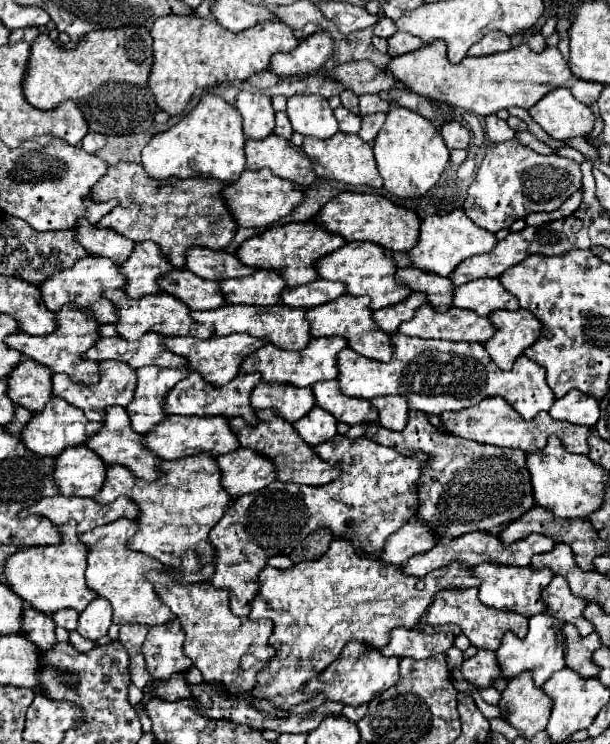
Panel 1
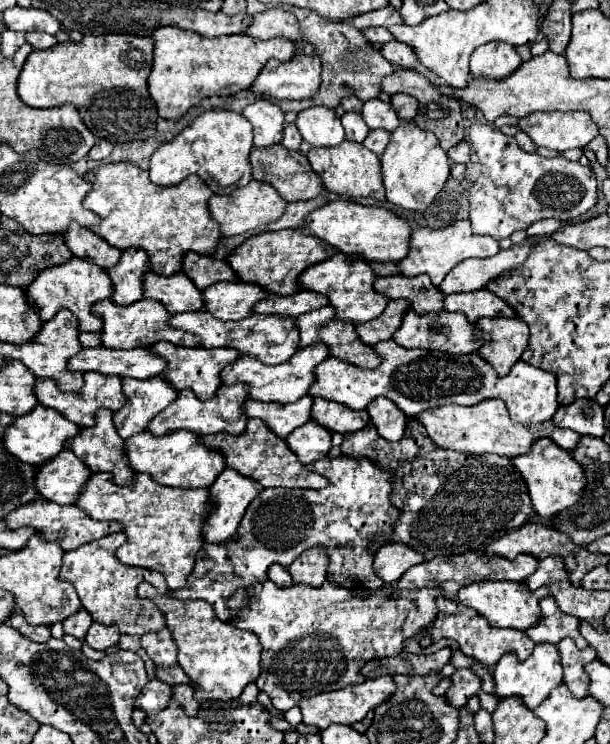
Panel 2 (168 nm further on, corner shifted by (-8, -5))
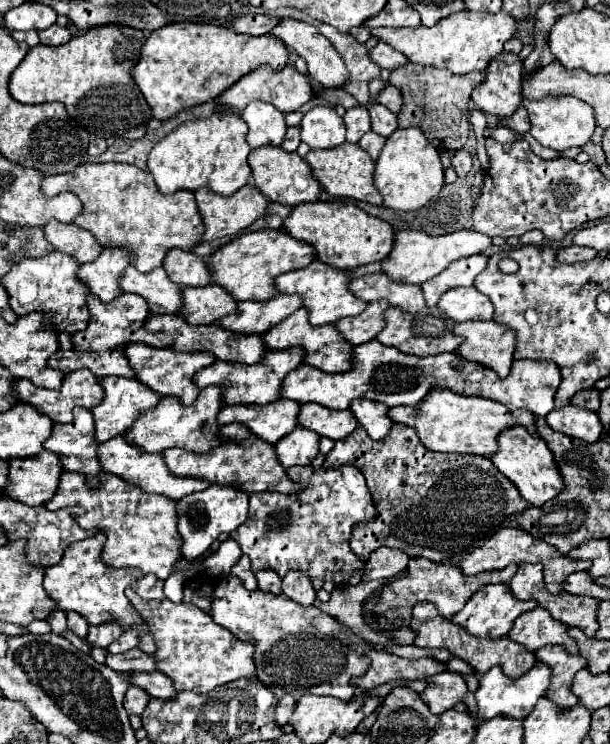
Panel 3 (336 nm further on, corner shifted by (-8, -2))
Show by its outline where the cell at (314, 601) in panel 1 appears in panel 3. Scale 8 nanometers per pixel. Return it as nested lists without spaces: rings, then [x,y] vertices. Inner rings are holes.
[[[235,575],[221,579],[215,587],[209,615],[217,625],[229,629],[239,641],[251,641],[255,645],[259,681],[269,687],[281,687],[295,699],[311,693],[349,701],[355,695],[355,687],[349,683],[351,677],[361,677],[369,667],[365,661],[365,649],[371,649],[371,645],[361,637],[351,635],[351,631],[333,617],[321,613],[315,605],[297,605],[285,595],[273,595],[259,589],[247,591]]]

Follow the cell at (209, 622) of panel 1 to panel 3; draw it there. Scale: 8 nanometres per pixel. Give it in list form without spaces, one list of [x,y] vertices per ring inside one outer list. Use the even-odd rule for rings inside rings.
[[[127,589],[127,599],[139,611],[139,615],[143,617],[153,635],[153,641],[157,645],[155,651],[157,671],[161,671],[173,681],[175,691],[185,689],[185,691],[207,693],[217,685],[225,685],[241,677],[255,677],[253,645],[237,641],[233,633],[229,633],[221,625],[215,625],[213,619],[199,607],[187,603],[175,605],[169,599],[141,601],[141,597],[137,597],[131,589]]]

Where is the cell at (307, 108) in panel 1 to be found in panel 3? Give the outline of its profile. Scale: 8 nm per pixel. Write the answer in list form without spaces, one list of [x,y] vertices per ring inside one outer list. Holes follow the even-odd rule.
[[[329,105],[313,107],[303,115],[301,141],[311,149],[333,149],[345,143],[343,117],[339,117]]]

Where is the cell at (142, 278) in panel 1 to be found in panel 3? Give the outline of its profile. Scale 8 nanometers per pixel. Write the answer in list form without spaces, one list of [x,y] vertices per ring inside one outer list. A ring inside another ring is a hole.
[[[103,249],[101,255],[79,267],[77,279],[103,303],[121,295],[121,287],[117,285],[117,277],[129,265],[129,255],[125,249]]]

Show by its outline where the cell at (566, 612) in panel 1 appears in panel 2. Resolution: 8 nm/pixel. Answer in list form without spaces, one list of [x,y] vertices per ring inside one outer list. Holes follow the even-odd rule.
[[[545,596],[541,600],[541,620],[537,626],[529,628],[527,634],[533,642],[551,642],[557,644],[563,638],[573,638],[577,648],[587,648],[589,642],[581,636],[579,632],[579,620],[577,616],[569,616],[565,612],[561,612],[561,608],[557,606],[553,596]]]

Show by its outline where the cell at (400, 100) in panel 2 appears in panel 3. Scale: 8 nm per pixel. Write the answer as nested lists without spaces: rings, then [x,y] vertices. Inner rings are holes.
[[[387,85],[387,87],[383,87],[383,89],[379,91],[377,103],[383,105],[383,107],[387,107],[387,109],[393,111],[393,113],[399,113],[399,109],[401,109],[401,105],[403,105],[401,91],[397,91],[393,85]]]

